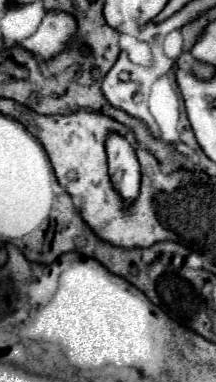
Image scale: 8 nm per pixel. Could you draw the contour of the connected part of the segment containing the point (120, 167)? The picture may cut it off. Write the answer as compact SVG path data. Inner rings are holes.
M110 132L106 138L106 156L114 188L128 204L134 202L140 188L140 164L134 146L124 136Z

